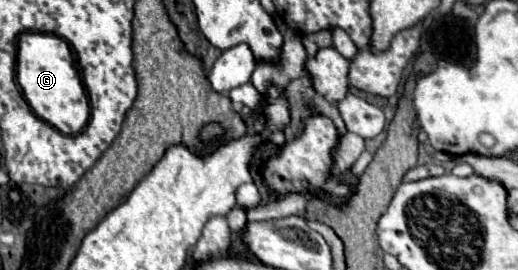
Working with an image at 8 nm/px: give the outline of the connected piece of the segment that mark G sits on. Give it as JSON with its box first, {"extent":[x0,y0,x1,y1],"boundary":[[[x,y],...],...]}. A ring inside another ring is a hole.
{"extent":[16,33,90,135],"boundary":[[[22,33],[16,55],[16,81],[32,111],[66,135],[78,133],[90,115],[90,103],[68,43],[50,33]]]}

